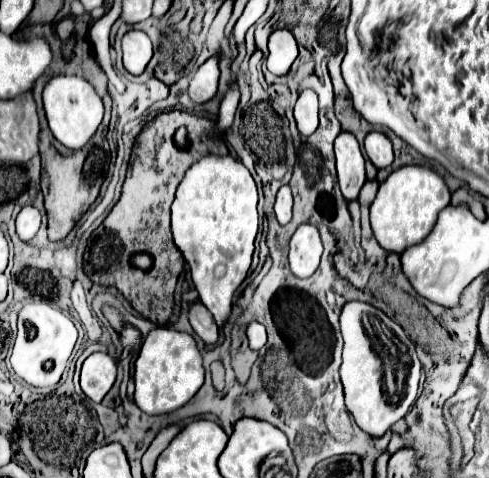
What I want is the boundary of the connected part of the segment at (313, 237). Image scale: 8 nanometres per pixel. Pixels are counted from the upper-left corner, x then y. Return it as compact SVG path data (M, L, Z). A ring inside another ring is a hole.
M301 224L291 238L291 250L289 250L291 272L297 278L309 278L319 266L321 252L323 246L317 228L311 224Z

